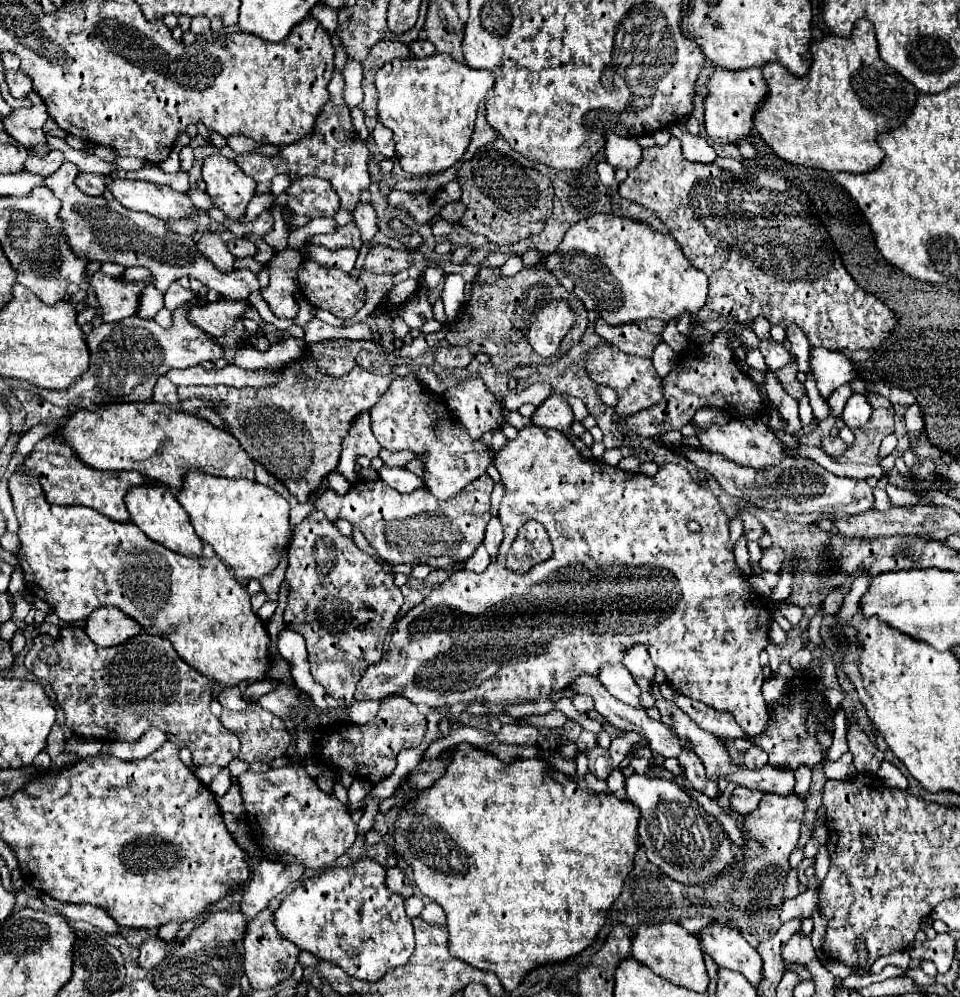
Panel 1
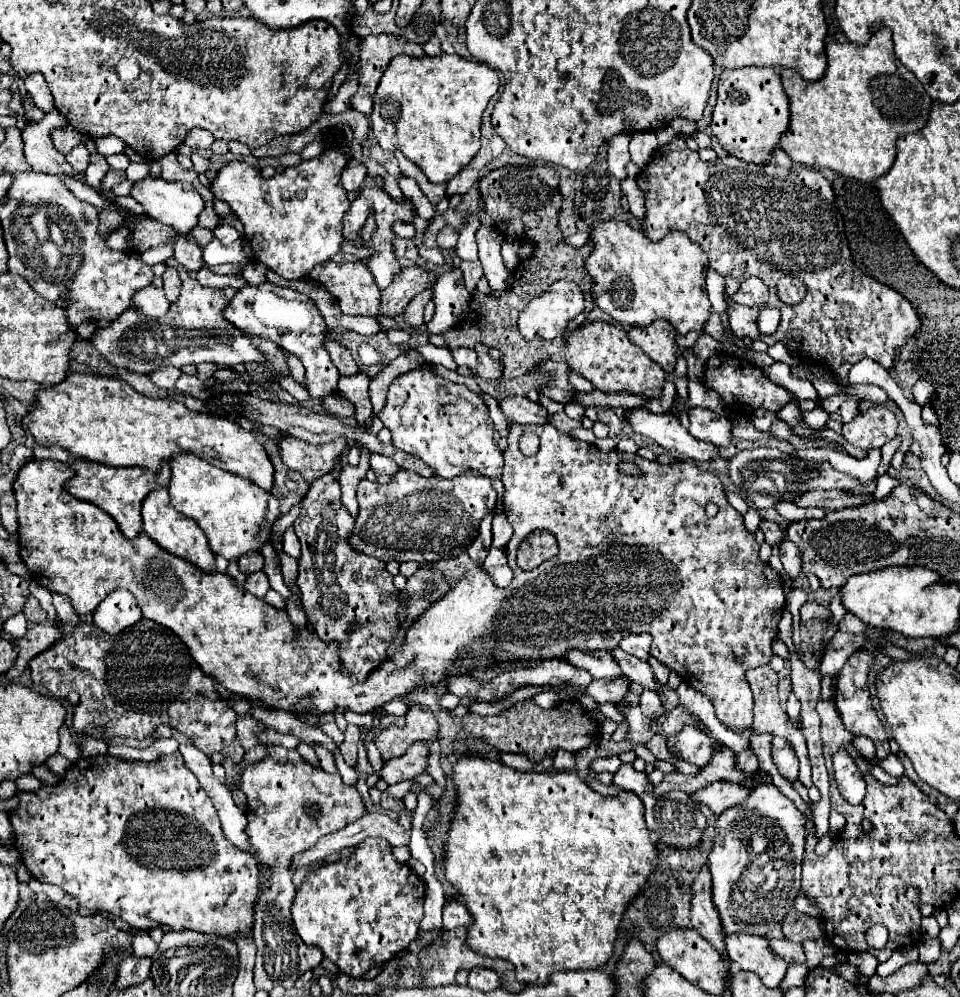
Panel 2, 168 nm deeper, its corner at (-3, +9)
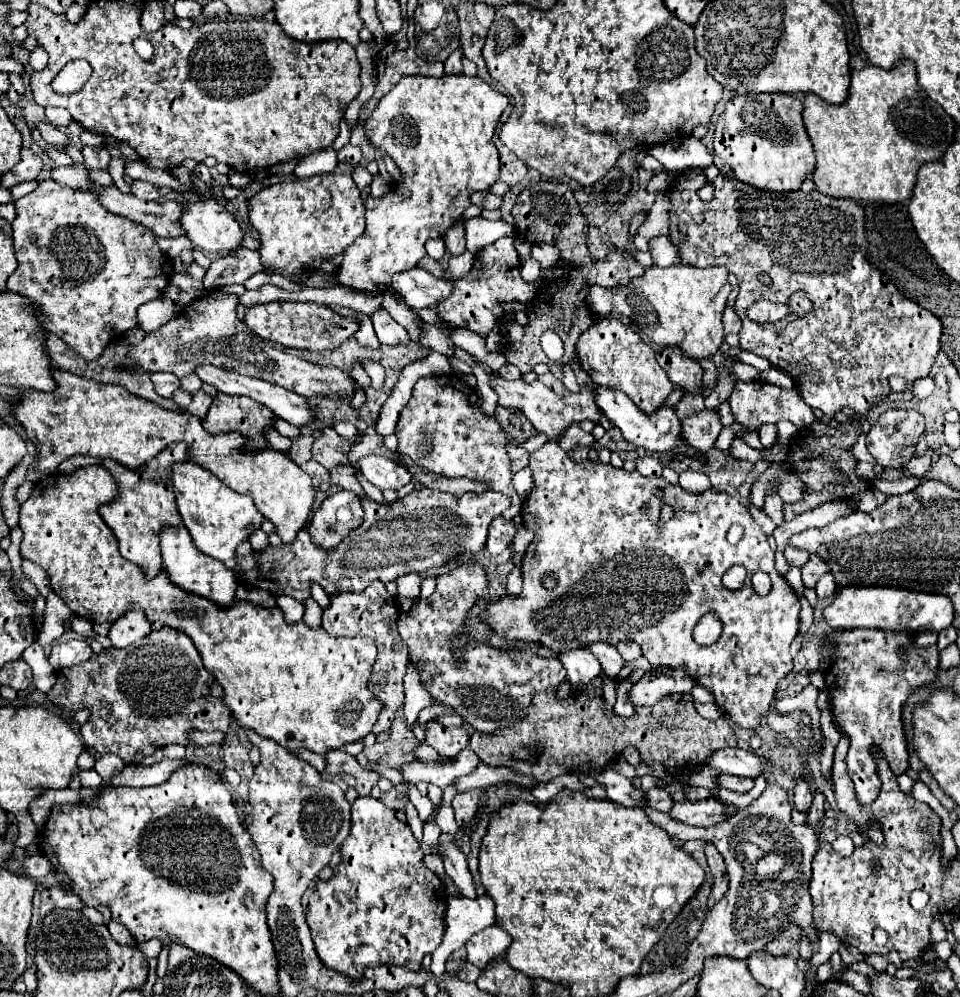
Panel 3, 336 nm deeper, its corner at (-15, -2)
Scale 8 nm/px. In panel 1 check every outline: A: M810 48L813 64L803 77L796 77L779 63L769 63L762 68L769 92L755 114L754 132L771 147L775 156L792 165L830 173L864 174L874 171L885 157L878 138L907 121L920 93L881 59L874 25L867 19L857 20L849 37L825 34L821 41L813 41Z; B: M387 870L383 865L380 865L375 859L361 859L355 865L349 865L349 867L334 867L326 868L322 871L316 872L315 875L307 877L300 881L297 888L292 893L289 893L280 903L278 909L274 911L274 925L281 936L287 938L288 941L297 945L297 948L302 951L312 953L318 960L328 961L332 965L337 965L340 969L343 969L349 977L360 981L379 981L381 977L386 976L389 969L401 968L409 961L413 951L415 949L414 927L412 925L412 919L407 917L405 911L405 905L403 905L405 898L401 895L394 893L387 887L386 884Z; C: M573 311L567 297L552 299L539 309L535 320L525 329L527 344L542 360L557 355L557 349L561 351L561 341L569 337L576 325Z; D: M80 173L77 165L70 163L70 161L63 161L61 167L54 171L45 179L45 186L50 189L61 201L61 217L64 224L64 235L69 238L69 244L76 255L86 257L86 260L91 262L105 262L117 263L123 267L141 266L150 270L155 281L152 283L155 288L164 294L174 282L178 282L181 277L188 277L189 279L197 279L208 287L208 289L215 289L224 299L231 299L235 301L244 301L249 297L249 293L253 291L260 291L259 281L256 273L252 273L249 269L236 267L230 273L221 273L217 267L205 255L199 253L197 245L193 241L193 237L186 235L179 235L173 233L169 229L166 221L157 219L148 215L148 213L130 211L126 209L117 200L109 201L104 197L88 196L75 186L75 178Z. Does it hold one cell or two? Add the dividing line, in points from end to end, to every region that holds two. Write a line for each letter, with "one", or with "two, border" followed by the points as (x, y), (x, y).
A: one
B: one
C: one
D: one

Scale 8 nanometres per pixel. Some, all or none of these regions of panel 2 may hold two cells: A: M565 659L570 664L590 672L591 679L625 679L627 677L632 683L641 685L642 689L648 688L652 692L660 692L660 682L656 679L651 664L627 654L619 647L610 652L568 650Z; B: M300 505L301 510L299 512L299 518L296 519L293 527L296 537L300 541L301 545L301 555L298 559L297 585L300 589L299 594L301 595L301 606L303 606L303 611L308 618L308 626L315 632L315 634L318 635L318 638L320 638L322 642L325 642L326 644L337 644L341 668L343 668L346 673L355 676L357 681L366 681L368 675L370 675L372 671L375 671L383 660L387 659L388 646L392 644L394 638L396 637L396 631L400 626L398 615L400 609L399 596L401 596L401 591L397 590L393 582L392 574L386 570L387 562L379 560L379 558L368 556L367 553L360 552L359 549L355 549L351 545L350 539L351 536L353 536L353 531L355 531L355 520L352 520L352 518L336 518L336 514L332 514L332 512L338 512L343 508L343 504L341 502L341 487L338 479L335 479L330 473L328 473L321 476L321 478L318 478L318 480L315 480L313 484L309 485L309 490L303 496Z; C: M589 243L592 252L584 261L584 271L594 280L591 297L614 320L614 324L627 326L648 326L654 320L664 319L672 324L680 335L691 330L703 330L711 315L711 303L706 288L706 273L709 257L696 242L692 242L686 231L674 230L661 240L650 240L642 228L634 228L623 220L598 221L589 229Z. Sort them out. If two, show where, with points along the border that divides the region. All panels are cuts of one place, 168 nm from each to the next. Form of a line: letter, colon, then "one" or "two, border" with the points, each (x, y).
A: two, border (610, 651), (618, 664), (625, 676)
B: one
C: one

